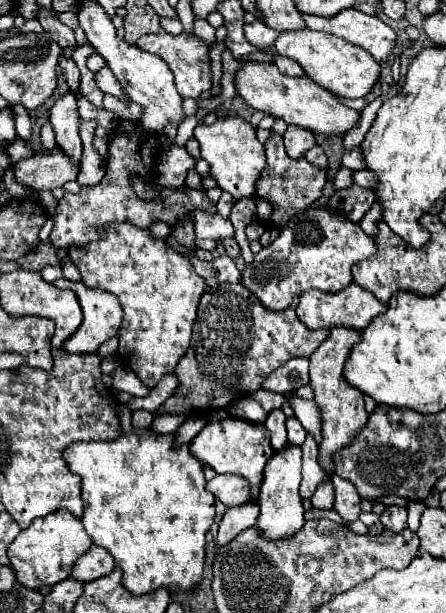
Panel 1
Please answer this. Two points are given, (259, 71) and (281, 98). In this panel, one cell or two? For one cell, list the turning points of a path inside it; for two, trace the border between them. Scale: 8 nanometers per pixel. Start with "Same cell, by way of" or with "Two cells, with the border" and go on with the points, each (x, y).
Same cell, by way of (268, 84)

